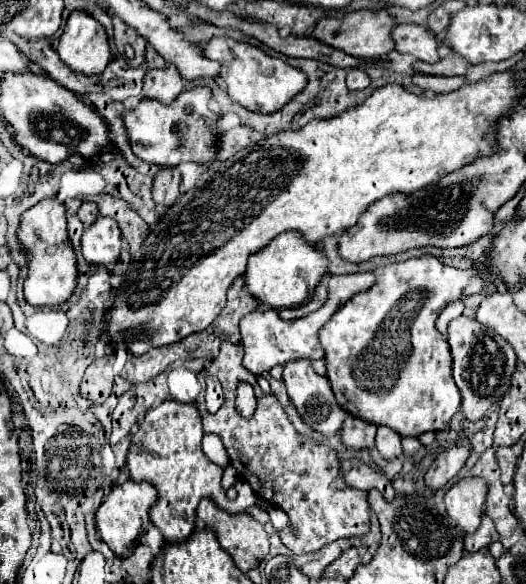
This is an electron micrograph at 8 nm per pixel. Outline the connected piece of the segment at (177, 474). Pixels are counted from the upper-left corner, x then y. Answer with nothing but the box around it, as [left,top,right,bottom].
[127,400,255,542]

